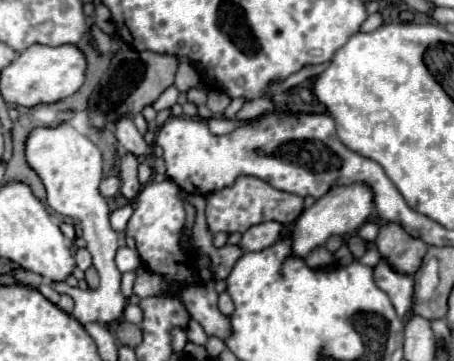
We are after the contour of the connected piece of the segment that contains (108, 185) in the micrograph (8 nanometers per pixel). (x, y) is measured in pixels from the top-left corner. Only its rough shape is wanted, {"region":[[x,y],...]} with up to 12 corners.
{"region":[[105,177],[99,185],[103,197],[119,191],[119,177]]}

